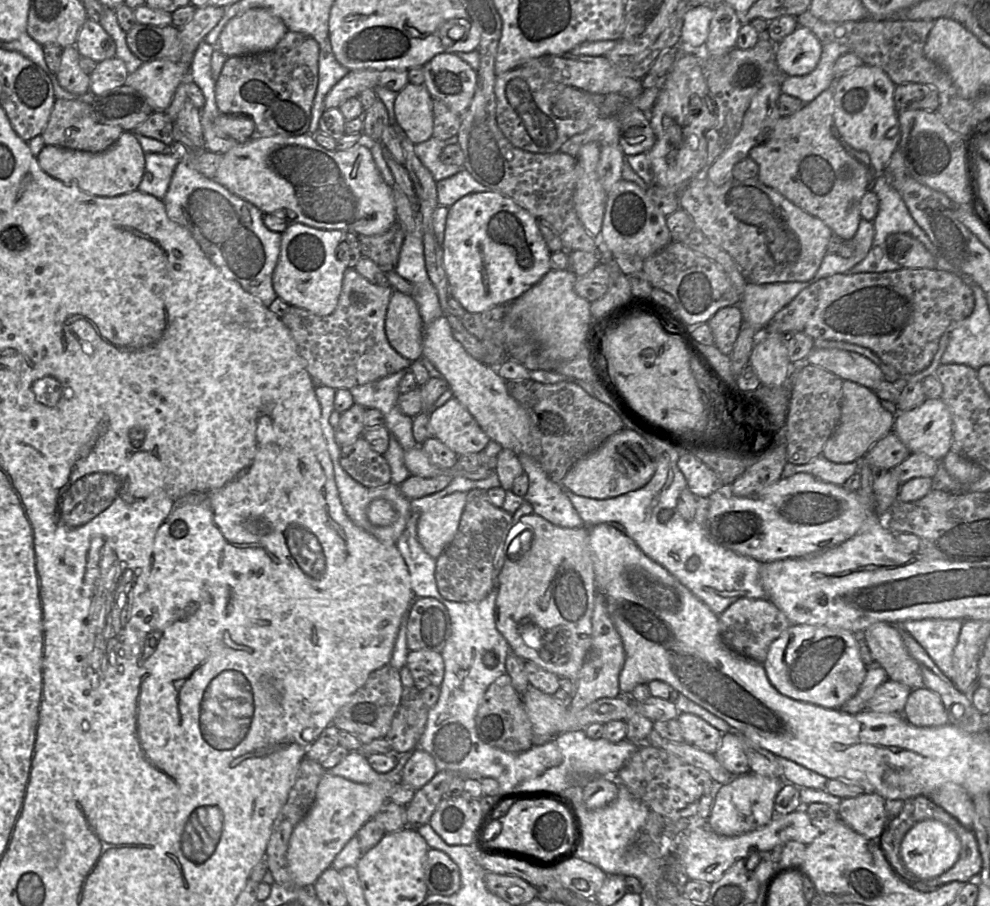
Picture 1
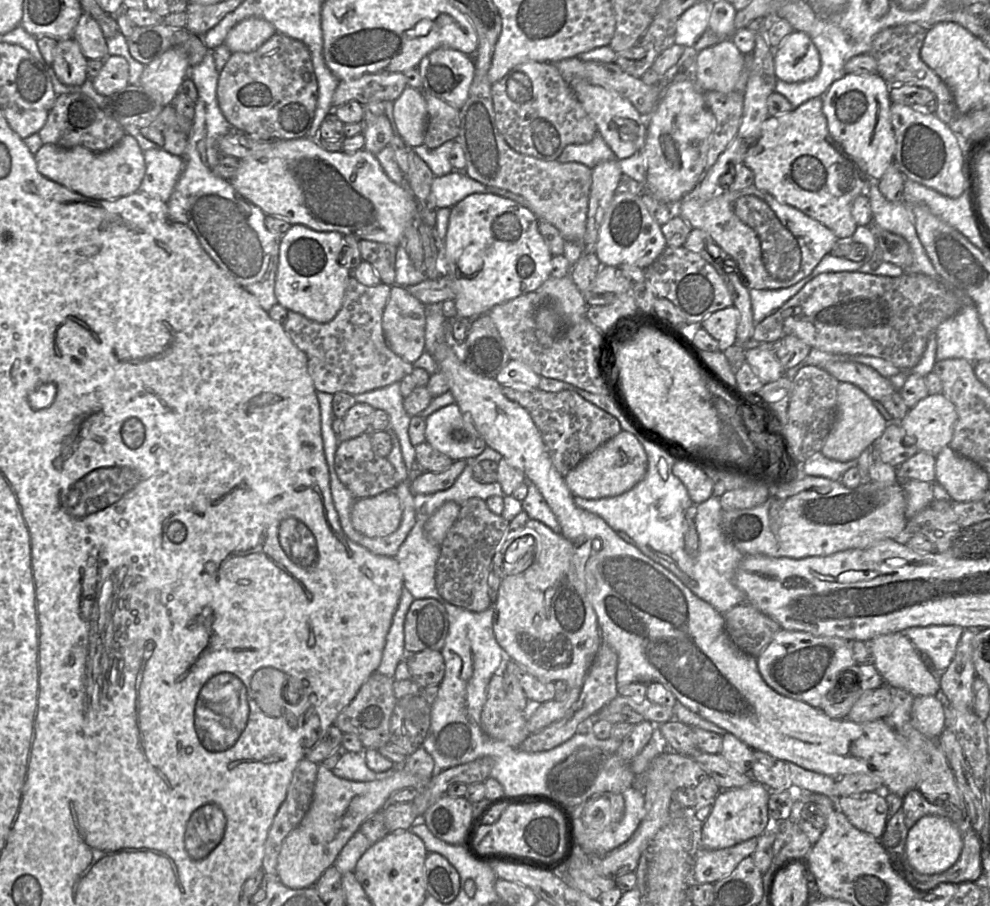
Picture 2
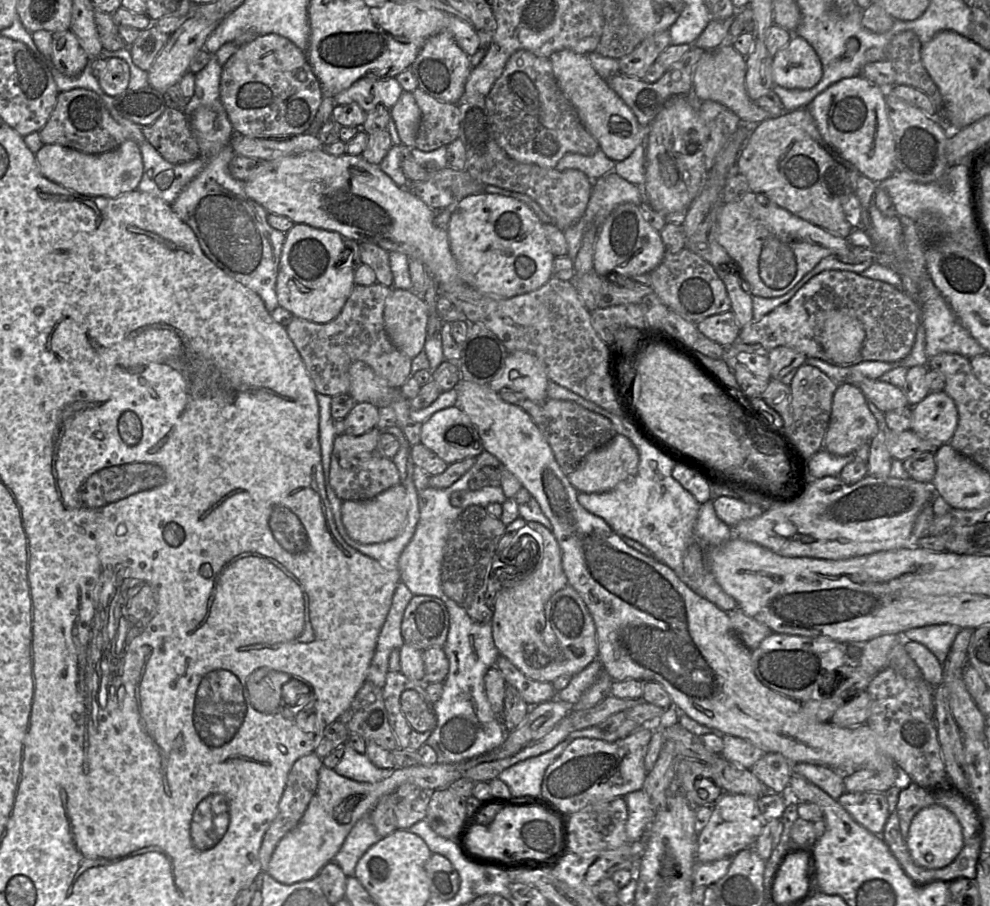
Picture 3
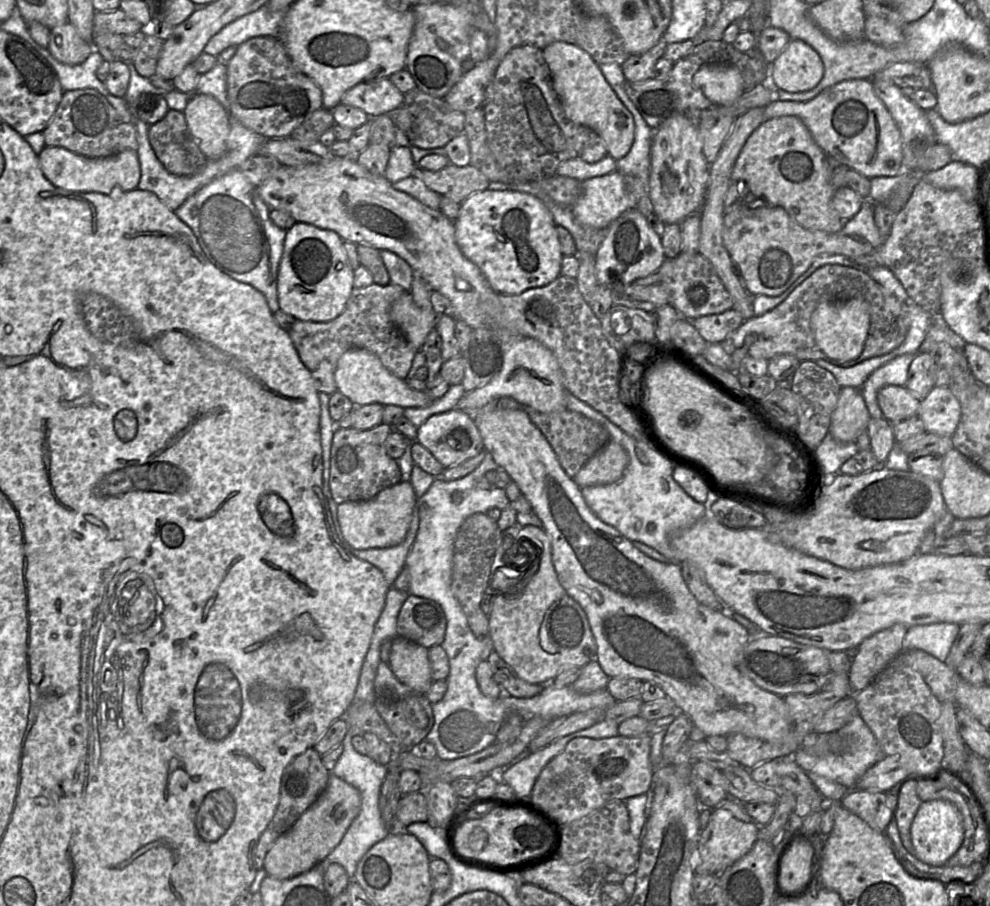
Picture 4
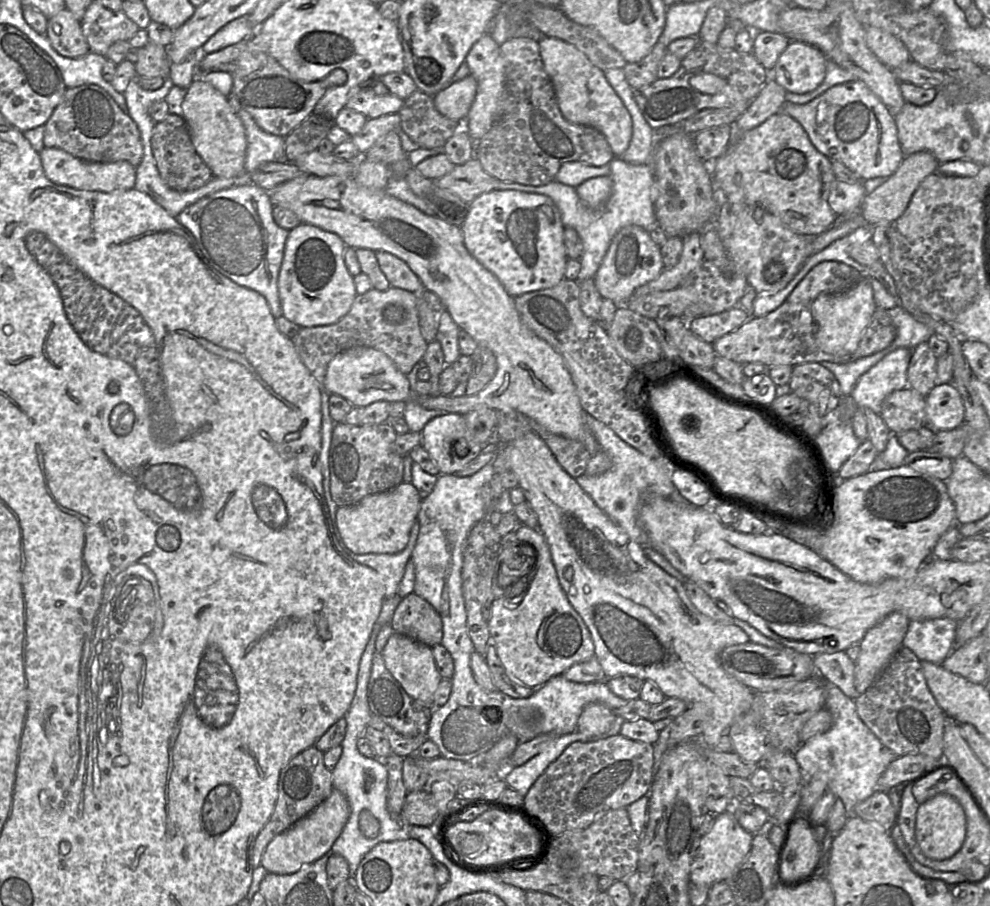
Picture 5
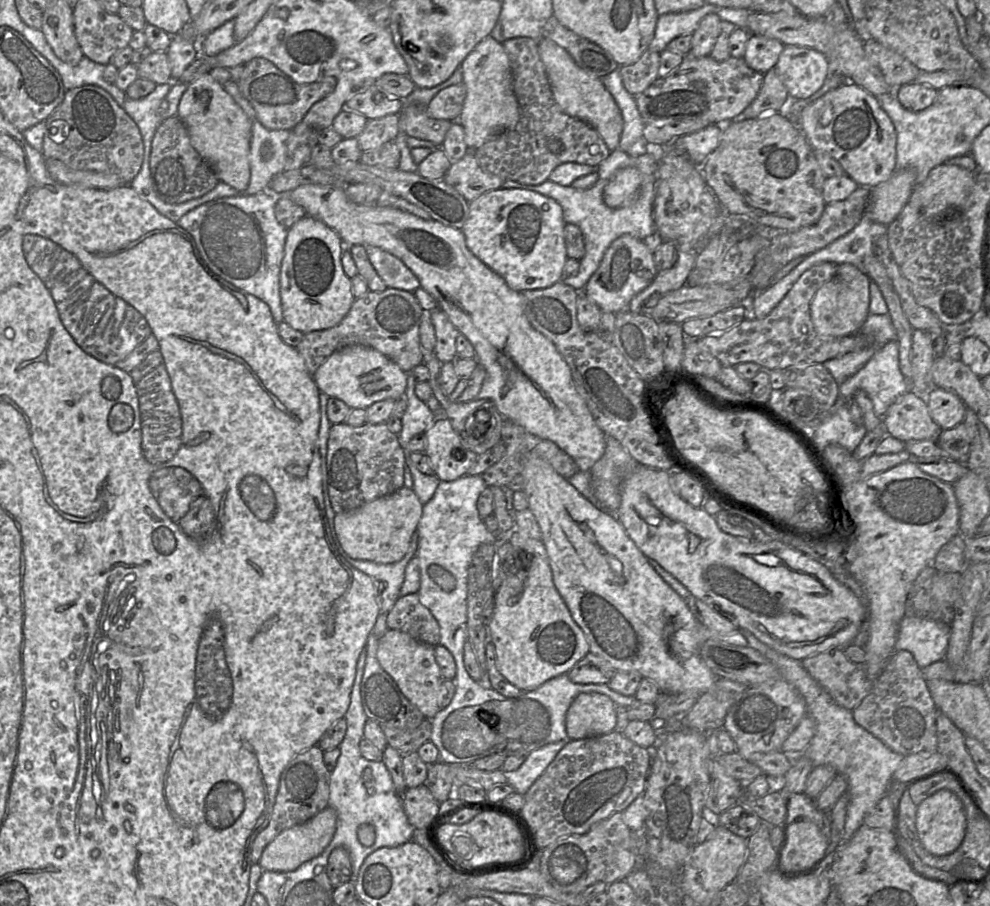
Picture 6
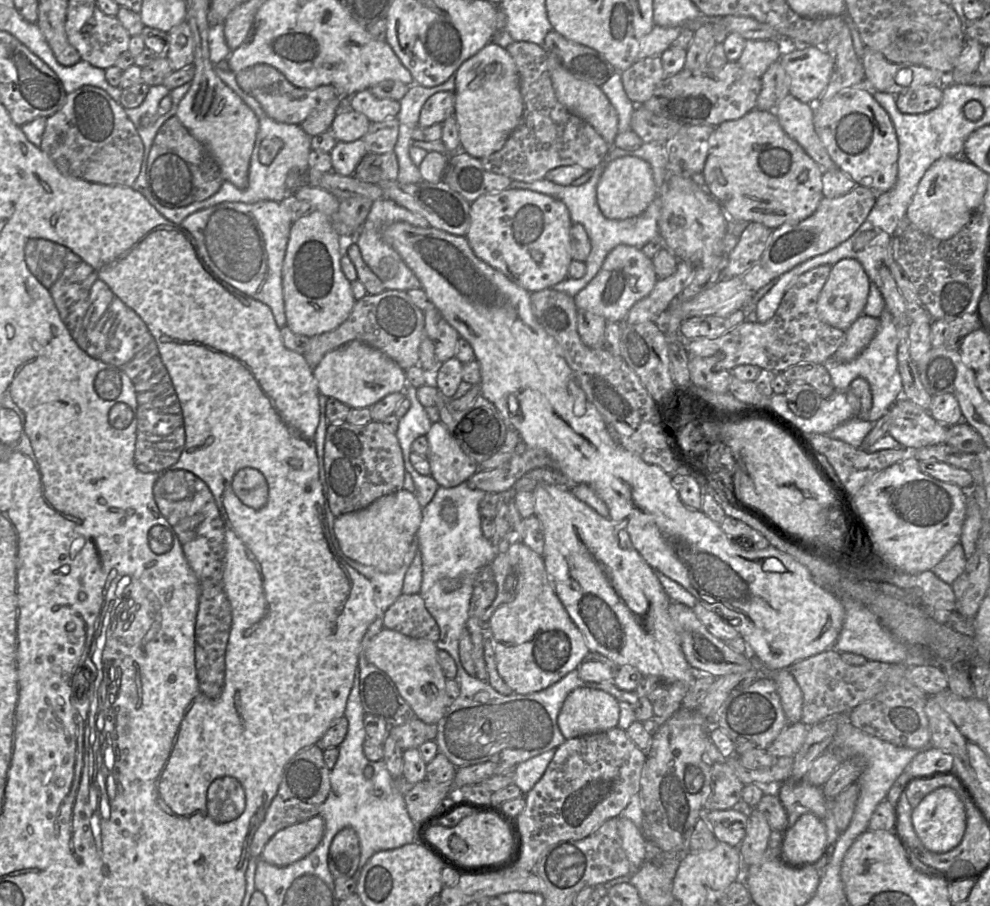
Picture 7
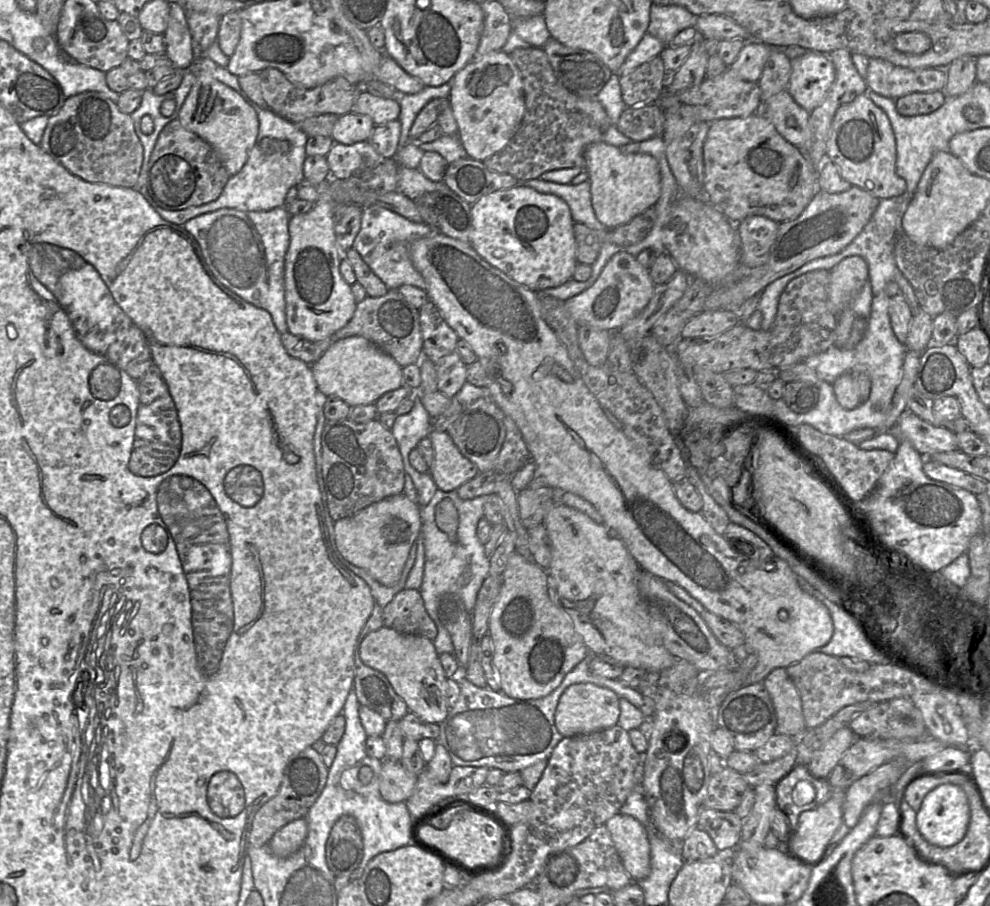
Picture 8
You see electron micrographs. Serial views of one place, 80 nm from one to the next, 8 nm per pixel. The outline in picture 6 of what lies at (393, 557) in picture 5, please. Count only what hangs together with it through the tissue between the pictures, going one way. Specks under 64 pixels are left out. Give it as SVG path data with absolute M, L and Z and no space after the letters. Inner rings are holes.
M414 532L410 546L404 557L395 563L383 564L368 560L359 560L345 555L345 559L356 569L369 575L377 585L378 603L382 613L388 613L400 597L404 582L407 560L415 556L418 549L418 532Z

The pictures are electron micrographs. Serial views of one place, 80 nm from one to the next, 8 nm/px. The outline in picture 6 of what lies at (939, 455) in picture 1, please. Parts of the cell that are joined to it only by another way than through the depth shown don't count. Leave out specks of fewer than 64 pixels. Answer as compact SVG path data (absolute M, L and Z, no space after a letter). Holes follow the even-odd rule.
M933 387L926 394L926 402L932 419L942 430L963 422L967 407L955 393Z

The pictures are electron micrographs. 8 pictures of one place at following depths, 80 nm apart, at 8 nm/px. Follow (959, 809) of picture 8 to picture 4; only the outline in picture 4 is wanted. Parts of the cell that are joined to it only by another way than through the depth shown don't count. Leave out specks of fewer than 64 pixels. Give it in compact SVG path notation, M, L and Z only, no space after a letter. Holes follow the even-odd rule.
M942 799L931 800L931 801L921 803L911 825L911 840L912 840L913 851L914 851L916 858L919 860L919 861L914 861L914 862L922 862L929 866L942 866L958 851L958 849L962 845L963 839L964 839L963 819L958 808L953 803L947 800L942 800Z

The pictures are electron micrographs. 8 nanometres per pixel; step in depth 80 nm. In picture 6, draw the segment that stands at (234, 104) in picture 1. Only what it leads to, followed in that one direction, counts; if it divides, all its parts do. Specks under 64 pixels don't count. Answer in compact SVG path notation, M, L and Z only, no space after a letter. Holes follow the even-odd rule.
M261 57L245 63L243 69L238 88L254 108L257 119L270 130L292 130L316 102L334 91L337 83L334 77L314 83L297 83L271 61Z

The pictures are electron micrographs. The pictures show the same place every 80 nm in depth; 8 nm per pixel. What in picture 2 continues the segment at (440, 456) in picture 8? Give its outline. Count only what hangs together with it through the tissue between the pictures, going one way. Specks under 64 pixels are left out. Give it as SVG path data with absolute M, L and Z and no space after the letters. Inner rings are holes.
M456 403L431 413L425 423L425 442L453 461L473 459L487 447L472 420Z

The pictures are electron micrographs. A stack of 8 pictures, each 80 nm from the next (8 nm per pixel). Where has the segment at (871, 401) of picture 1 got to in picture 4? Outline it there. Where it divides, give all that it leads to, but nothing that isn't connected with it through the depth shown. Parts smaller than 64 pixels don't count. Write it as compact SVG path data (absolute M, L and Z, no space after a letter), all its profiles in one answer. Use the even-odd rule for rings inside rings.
M843 387L840 390L836 407L831 416L829 433L838 442L856 442L859 435L867 430L870 419L871 416L860 389Z

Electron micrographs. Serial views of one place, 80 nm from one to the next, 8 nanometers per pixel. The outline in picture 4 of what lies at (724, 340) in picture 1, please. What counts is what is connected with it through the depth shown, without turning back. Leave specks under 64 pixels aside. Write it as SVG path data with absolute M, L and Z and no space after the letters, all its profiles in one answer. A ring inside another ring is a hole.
M734 309L726 310L720 314L700 316L691 320L693 326L707 344L723 342L744 321L741 314Z

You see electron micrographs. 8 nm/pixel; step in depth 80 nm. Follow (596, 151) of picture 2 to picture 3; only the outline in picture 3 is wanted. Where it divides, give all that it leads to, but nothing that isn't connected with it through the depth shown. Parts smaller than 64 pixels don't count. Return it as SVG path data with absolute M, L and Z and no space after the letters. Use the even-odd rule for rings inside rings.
M599 149L592 156L584 156L580 154L566 154L561 158L556 169L564 171L568 169L575 169L583 172L590 180L595 181L600 177L612 172L615 168L616 162L609 159L605 153Z

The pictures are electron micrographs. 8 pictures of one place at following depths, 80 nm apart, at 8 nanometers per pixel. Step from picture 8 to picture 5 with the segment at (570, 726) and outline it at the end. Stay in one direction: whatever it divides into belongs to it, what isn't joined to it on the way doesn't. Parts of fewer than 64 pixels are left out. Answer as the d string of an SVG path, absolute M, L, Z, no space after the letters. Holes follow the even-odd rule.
M601 703L588 704L577 721L576 731L592 740L606 738L615 721L615 711Z

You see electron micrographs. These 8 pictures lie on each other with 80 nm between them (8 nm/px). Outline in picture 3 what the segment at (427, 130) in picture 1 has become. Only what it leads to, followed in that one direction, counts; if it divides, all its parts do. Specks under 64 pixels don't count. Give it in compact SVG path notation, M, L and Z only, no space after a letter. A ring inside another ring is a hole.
M403 91L389 110L402 144L413 148L421 121L421 111L413 93Z

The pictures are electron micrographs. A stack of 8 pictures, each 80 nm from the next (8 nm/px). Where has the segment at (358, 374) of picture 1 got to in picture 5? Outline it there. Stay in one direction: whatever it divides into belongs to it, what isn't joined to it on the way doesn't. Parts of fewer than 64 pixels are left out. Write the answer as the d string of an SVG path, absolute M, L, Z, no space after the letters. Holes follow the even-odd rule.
M390 286L385 291L379 291L372 287L367 292L355 296L349 312L338 322L322 326L301 327L298 333L290 339L294 343L303 364L321 386L325 379L327 366L334 356L341 351L356 346L372 347L384 352L395 366L407 375L418 361L423 360L428 344L423 338L419 326L417 301L416 293L401 288Z

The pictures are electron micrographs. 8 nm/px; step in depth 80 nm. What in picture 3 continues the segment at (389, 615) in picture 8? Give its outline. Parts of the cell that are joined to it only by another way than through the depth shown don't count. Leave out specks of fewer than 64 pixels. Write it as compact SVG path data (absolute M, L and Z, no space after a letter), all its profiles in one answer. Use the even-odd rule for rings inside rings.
M413 596L402 618L401 635L404 643L424 651L430 647L443 647L449 630L449 614L445 604L434 596Z

